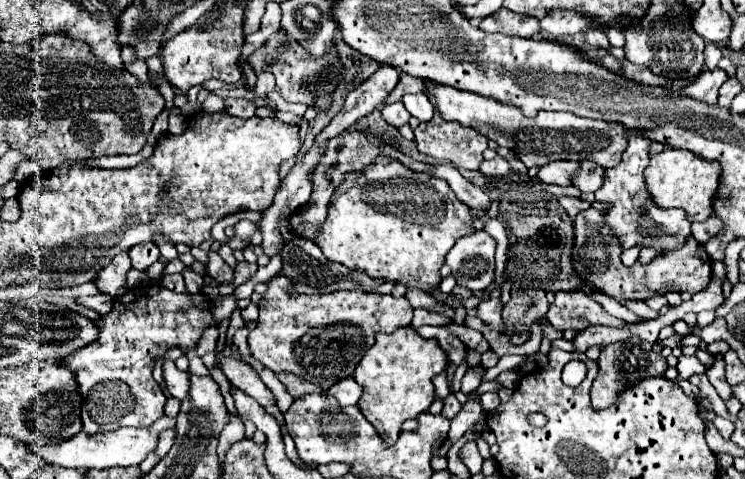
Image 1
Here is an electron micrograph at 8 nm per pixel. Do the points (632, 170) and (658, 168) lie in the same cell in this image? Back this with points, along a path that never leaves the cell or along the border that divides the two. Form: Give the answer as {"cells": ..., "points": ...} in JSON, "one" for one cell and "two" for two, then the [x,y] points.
{"cells":"two","points":[[649,156],[649,164],[646,166],[643,175],[651,201],[655,205],[664,208],[684,209],[687,217],[693,223]]}

